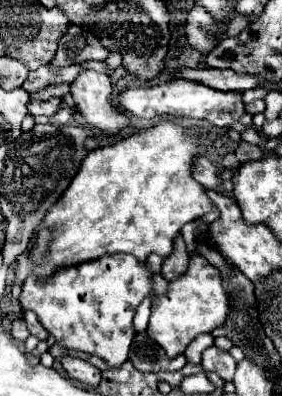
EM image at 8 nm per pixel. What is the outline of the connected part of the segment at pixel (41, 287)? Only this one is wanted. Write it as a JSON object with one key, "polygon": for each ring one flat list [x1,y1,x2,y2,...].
{"polygon":[[97,258,77,266,59,268,49,276,27,276,21,286,19,302,23,308,33,310,43,328,55,336,55,340,67,348,83,350,103,358,109,366,121,366,135,336,133,316,143,298,151,296,151,278,155,272,147,262,129,258]]}

